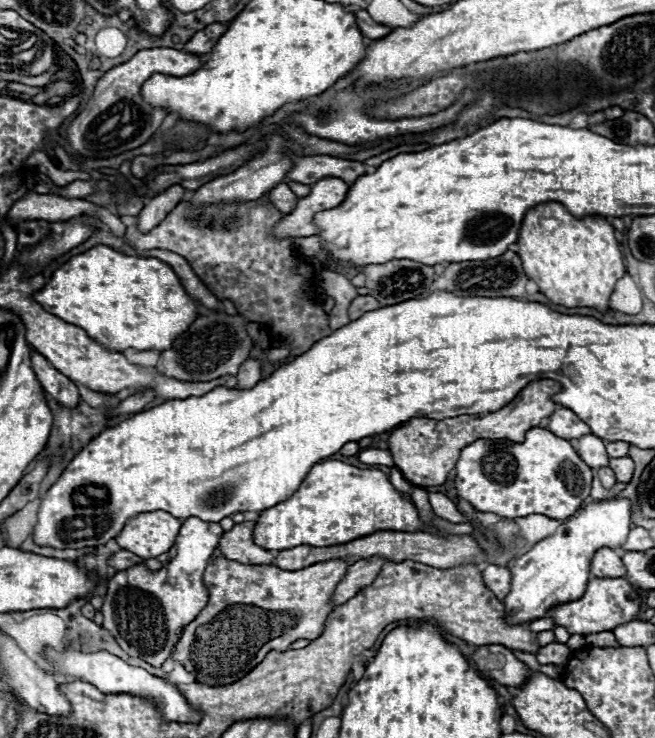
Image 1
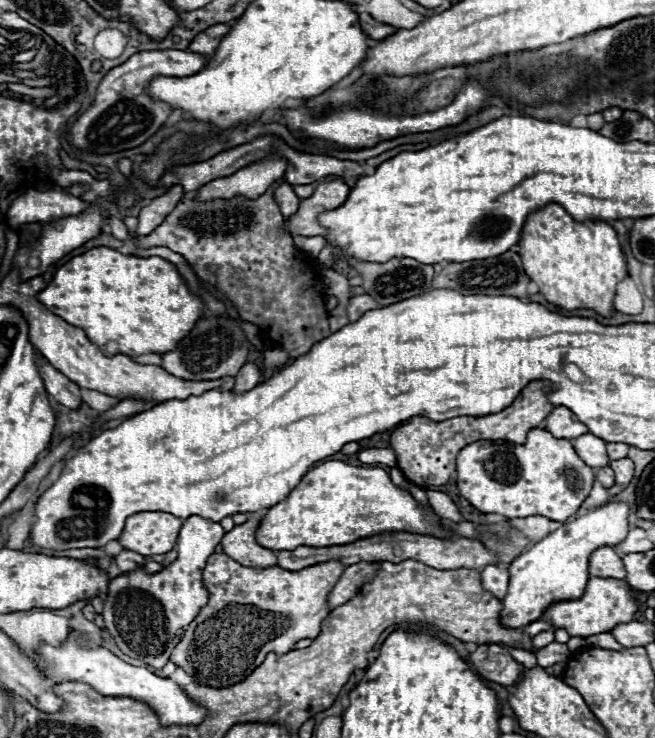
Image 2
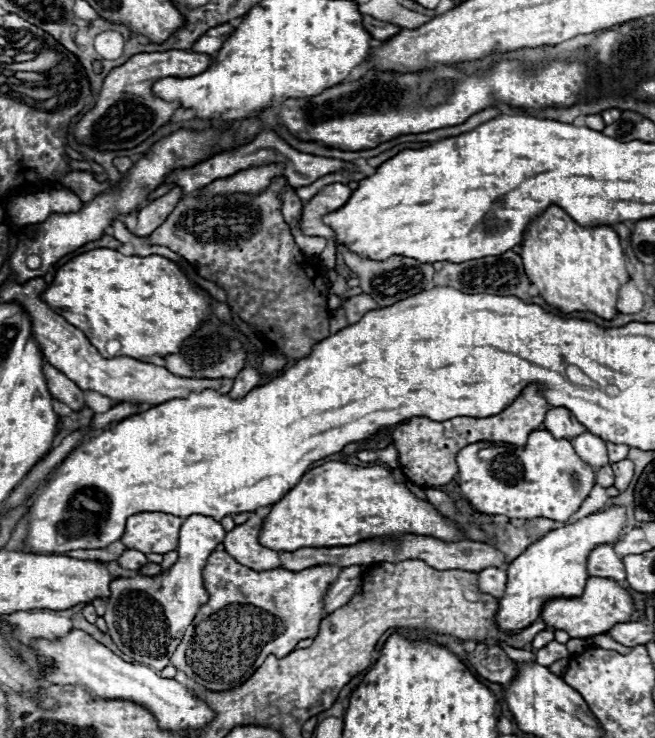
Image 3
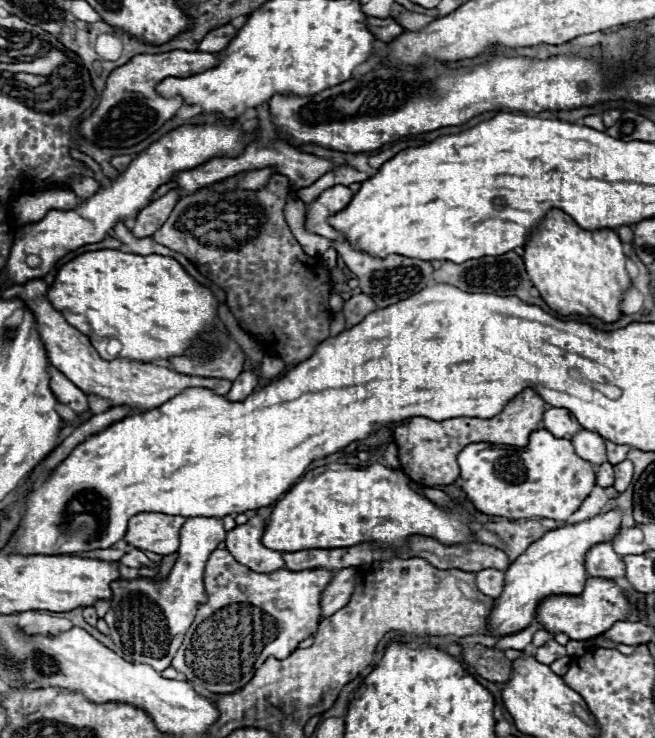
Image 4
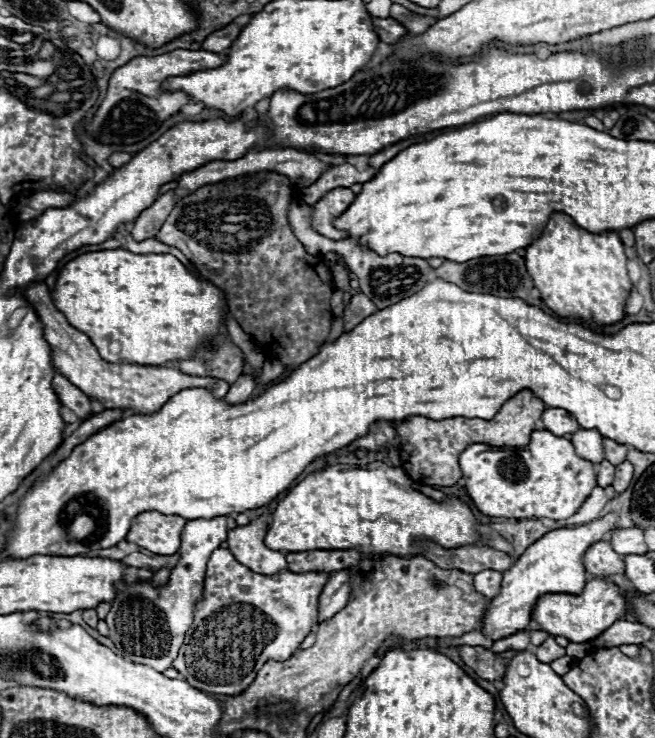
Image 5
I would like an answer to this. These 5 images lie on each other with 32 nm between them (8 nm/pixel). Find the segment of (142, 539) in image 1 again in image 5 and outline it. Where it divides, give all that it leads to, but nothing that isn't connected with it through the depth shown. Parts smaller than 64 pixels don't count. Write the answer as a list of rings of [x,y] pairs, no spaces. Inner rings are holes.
[[[142,512],[132,518],[126,542],[146,548],[154,554],[176,554],[180,548],[180,534],[186,518],[168,516],[160,512]]]

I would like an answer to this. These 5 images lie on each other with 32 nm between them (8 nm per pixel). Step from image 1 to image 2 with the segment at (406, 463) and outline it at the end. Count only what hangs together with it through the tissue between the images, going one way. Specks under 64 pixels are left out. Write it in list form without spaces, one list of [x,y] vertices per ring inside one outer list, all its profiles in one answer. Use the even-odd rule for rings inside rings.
[[[534,380],[502,412],[488,414],[482,418],[458,416],[458,418],[434,422],[430,418],[414,416],[408,422],[394,428],[390,436],[390,446],[396,454],[396,464],[402,470],[402,474],[416,486],[422,488],[442,486],[450,480],[450,474],[456,470],[456,458],[464,446],[476,440],[510,440],[514,444],[524,444],[528,430],[538,428],[546,420],[550,410],[554,410],[554,406],[548,402],[550,390],[554,390],[550,382]]]

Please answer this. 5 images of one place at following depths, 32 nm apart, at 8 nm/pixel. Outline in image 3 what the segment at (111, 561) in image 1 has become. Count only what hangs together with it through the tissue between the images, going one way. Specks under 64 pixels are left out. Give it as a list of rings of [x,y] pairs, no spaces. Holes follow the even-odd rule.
[[[126,550],[122,552],[122,556],[118,558],[118,566],[120,568],[126,568],[126,570],[138,570],[142,568],[144,564],[148,564],[146,556],[142,552],[136,552],[136,550]]]

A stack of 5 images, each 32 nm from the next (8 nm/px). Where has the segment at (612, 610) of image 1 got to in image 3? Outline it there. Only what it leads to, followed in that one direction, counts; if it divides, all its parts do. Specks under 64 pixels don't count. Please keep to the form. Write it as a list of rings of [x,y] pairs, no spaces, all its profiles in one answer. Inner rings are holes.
[[[592,576],[592,578],[588,578],[586,590],[584,590],[584,594],[580,598],[556,598],[556,600],[550,600],[542,608],[540,618],[552,630],[566,630],[570,634],[570,638],[590,638],[590,636],[608,632],[618,622],[630,622],[632,612],[634,612],[634,602],[632,602],[632,596],[628,594],[626,588],[622,588],[612,578]]]

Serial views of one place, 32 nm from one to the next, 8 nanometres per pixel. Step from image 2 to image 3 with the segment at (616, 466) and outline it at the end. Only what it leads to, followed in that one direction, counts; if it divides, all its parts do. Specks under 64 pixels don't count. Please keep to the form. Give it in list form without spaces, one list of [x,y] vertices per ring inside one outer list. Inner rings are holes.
[[[626,458],[626,460],[622,460],[622,462],[614,462],[614,464],[610,464],[612,466],[612,470],[614,470],[614,474],[616,474],[616,488],[618,490],[626,490],[628,488],[628,484],[630,484],[630,480],[632,480],[632,476],[634,476],[634,464]]]

